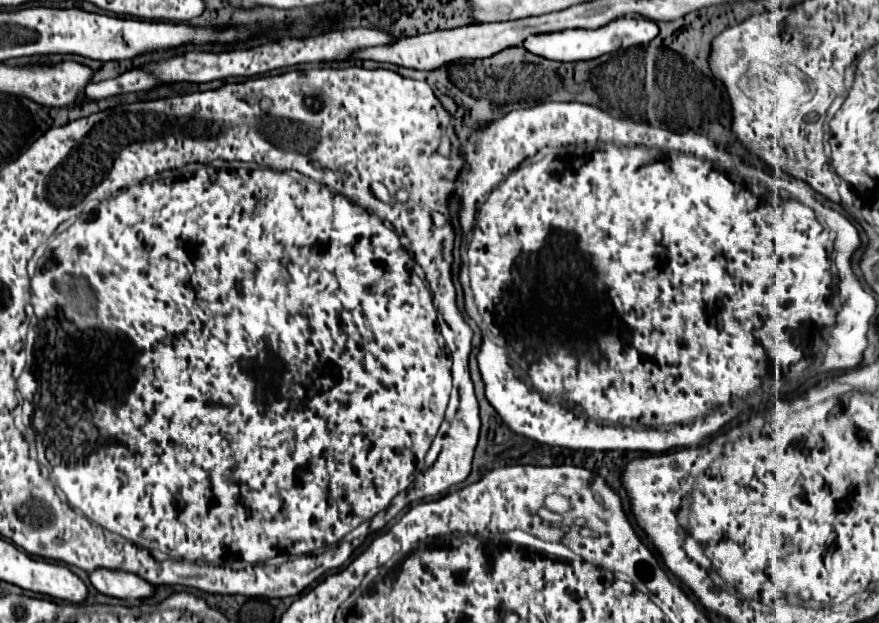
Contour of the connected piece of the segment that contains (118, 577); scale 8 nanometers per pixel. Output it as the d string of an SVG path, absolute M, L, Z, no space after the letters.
M95 570L93 574L89 574L91 584L107 596L113 598L135 598L135 600L145 600L151 598L155 594L155 588L139 578L137 574L131 572L113 572L113 570Z

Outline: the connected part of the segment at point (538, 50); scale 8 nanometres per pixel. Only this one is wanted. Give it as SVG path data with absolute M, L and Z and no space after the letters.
M617 18L601 28L595 30L563 30L563 32L551 32L551 34L535 34L531 38L523 40L523 48L531 54L549 58L549 60L563 60L563 62L577 62L577 60L593 60L603 54L617 52L619 48L631 48L639 44L649 44L659 34L659 28L653 20L647 18Z

